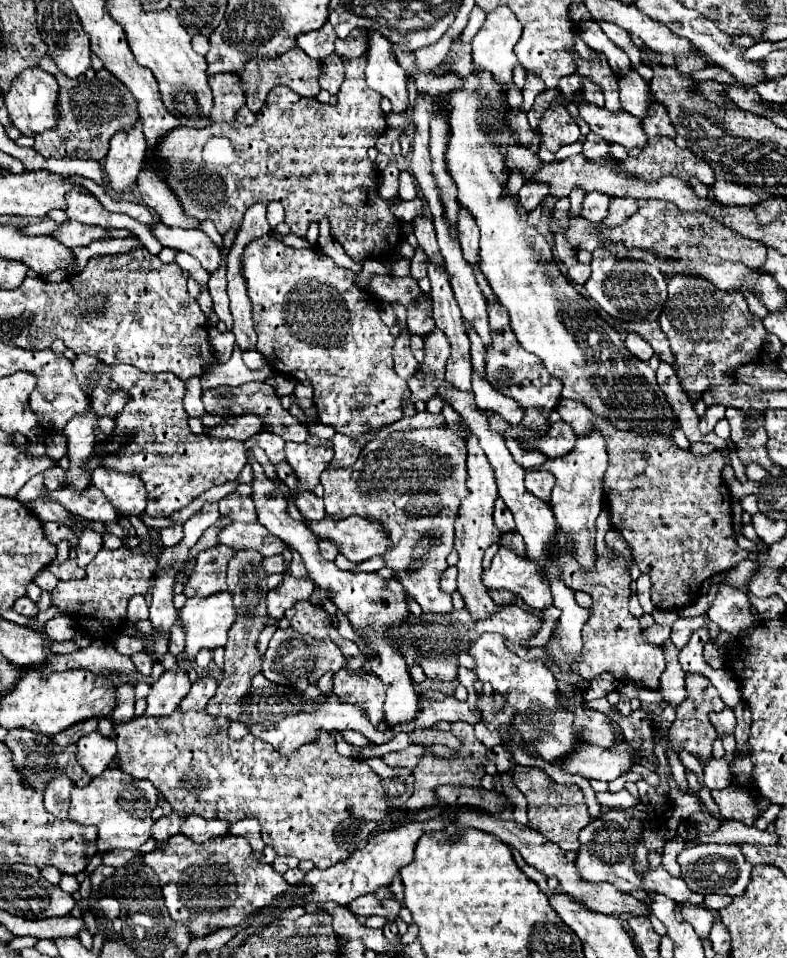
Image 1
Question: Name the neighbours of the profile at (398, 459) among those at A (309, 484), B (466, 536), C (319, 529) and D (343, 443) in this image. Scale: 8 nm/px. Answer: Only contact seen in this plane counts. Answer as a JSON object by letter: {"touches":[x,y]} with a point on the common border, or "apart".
{"A":{"touches":[321,473]},"B":{"touches":[462,498]},"C":{"touches":[368,521]},"D":{"touches":[347,465]}}

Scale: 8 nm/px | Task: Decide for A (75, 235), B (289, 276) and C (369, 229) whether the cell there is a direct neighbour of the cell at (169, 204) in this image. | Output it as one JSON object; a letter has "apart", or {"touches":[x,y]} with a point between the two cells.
{"A":"apart","B":"apart","C":{"touches":[173,193]}}

